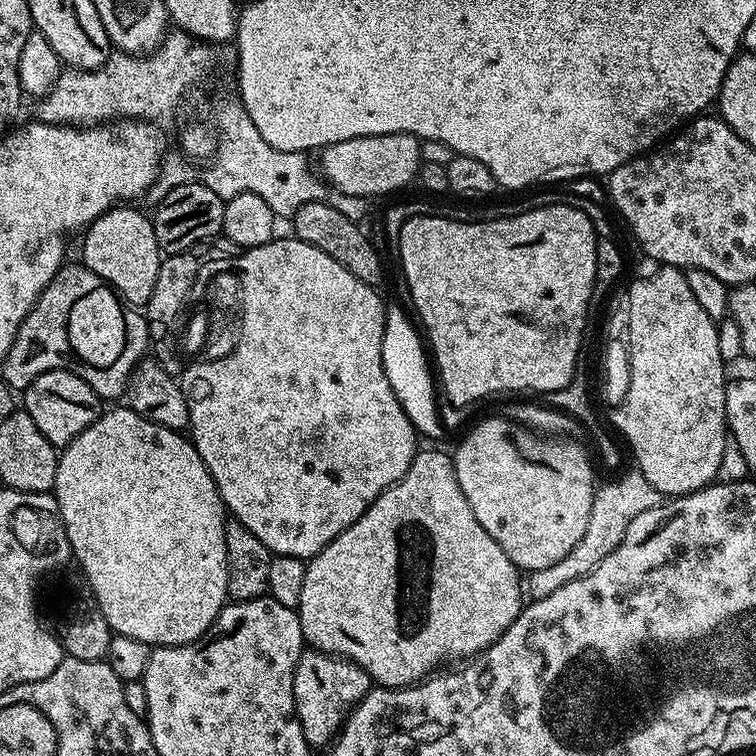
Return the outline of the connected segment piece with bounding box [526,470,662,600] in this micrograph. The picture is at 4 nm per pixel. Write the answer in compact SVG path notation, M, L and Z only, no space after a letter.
M638 470L631 471L625 476L618 477L617 480L608 480L605 484L603 481L597 487L594 502L590 506L590 523L586 526L586 534L582 534L580 541L574 545L574 550L570 550L566 558L554 562L554 566L546 566L546 570L538 570L527 577L526 592L527 595L529 592L532 600L546 598L546 594L554 594L554 590L566 586L566 582L574 582L590 574L590 570L598 567L602 558L609 556L618 546L618 542L622 542L626 526L630 526L630 522L634 522L638 514L657 508L662 503L660 492L654 490L650 482L646 482L644 475Z

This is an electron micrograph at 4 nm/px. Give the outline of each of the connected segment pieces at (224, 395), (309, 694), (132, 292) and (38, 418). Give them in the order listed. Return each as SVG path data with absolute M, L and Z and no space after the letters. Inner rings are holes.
M273 238L269 244L246 248L240 253L240 276L244 276L244 340L240 340L236 356L228 356L228 360L220 360L220 364L212 364L212 368L208 368L208 364L204 364L204 368L185 367L182 374L179 373L178 383L190 410L190 439L202 462L206 462L206 470L210 470L218 486L225 509L235 520L242 522L242 526L246 526L246 530L250 530L258 542L266 545L269 552L307 562L330 542L334 542L342 530L354 526L354 522L366 514L370 505L390 485L404 477L418 451L418 433L395 397L386 378L386 370L383 369L382 338L386 304L380 301L376 293L379 291L373 285L354 278L354 274L350 274L342 262L334 262L334 258L318 250L318 246L310 246L295 238L280 239Z
M305 650L294 670L294 702L296 717L309 748L327 749L335 741L345 720L360 699L374 686L373 678L353 660L333 656L330 652Z
M117 206L109 212L102 213L93 224L88 225L84 236L84 260L83 267L88 268L98 278L102 278L105 284L110 285L112 291L120 297L128 306L147 305L150 294L154 291L154 282L158 278L158 266L162 259L162 253L158 246L158 238L154 238L154 226L147 215L143 216L136 206Z
M46 370L46 374L38 374L34 382L22 392L22 408L34 418L34 426L46 434L51 444L63 446L69 444L86 426L90 426L99 418L102 401L95 390L78 374L66 370Z

